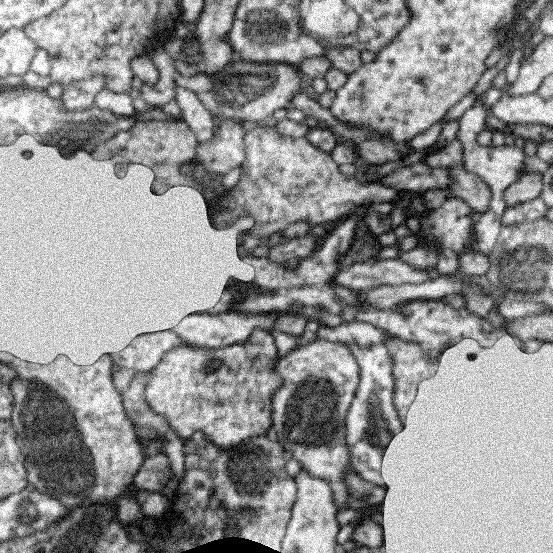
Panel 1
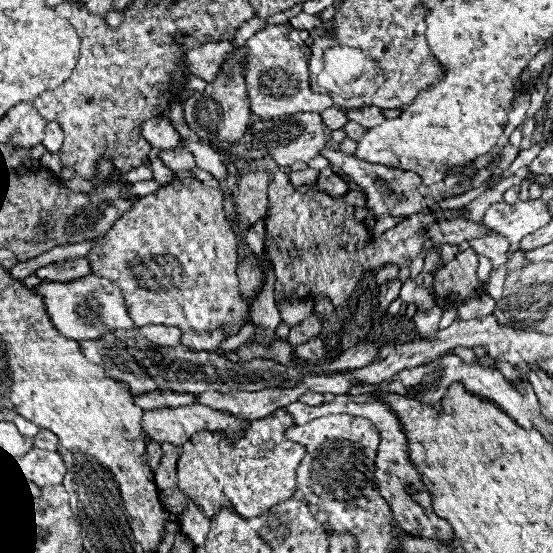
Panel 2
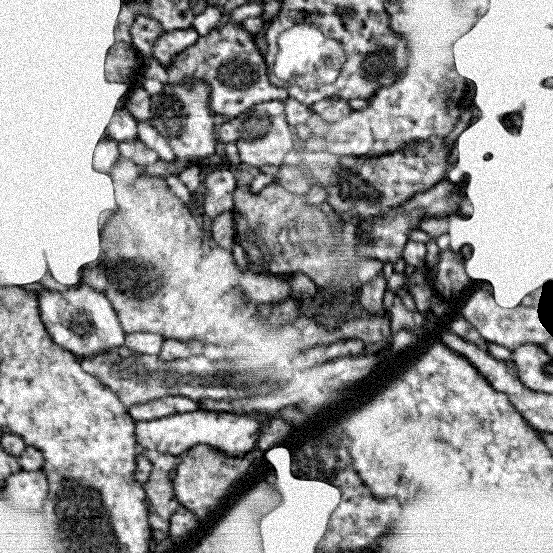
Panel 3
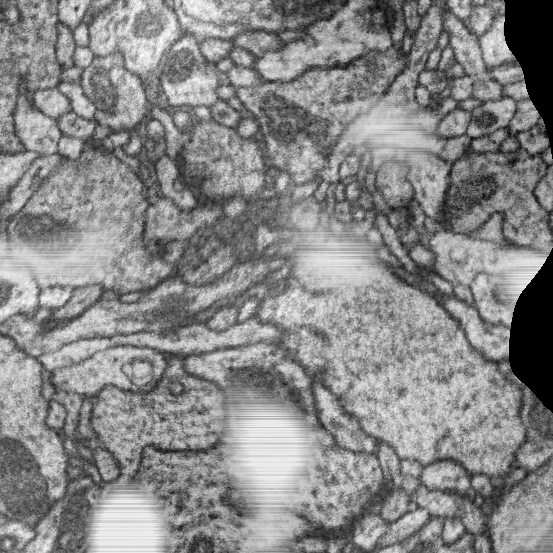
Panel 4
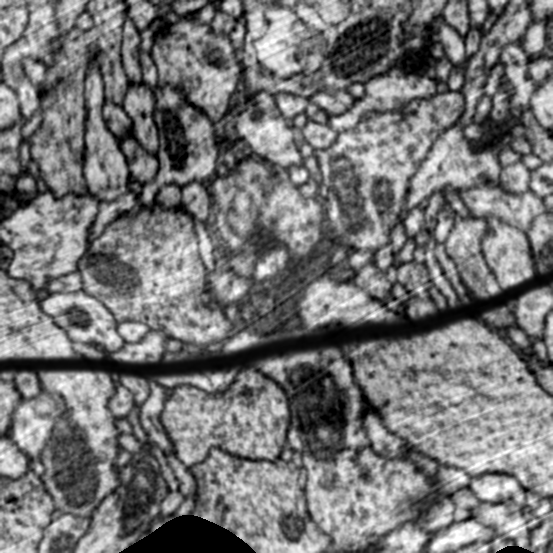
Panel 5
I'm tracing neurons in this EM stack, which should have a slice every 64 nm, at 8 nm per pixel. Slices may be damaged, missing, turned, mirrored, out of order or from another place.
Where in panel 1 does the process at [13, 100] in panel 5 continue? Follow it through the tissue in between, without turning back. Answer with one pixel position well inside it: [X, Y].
[11, 53]

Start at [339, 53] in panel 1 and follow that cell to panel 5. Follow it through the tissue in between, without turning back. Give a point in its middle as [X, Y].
[337, 103]

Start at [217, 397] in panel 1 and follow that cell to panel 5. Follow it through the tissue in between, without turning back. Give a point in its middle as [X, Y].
[250, 421]

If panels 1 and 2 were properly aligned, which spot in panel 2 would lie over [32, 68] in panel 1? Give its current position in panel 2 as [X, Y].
[45, 148]

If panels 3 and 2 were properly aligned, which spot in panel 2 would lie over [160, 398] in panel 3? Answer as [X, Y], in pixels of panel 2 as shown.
[170, 389]

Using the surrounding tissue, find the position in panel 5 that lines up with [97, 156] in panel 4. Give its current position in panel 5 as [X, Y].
[162, 205]

